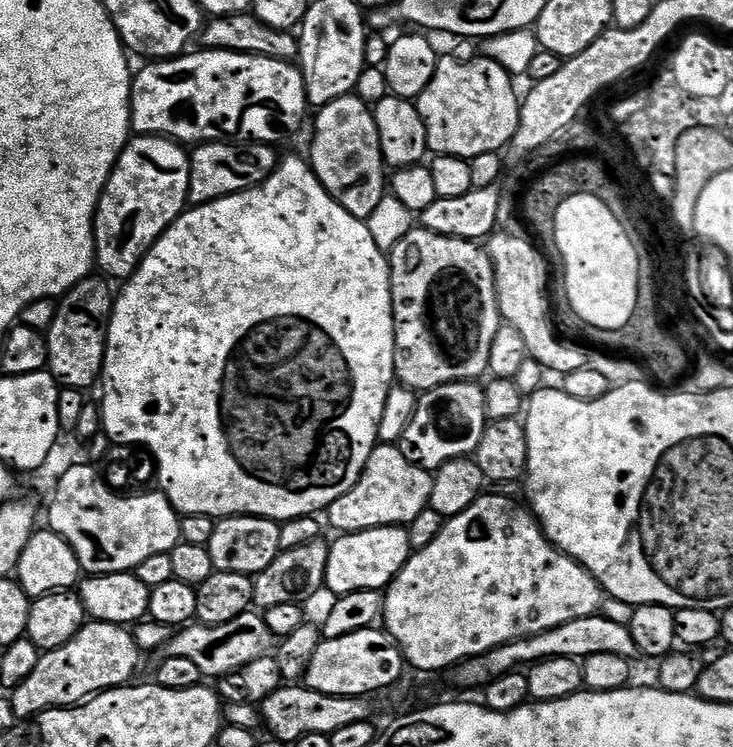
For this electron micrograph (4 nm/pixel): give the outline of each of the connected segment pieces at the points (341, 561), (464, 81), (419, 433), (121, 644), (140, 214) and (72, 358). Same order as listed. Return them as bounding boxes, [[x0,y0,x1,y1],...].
[[326,526,412,596],[420,55,521,160],[398,380,489,473],[10,623,142,722],[92,134,191,282],[46,274,114,390]]

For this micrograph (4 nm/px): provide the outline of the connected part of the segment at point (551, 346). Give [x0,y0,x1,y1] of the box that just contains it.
[486,230,590,374]

